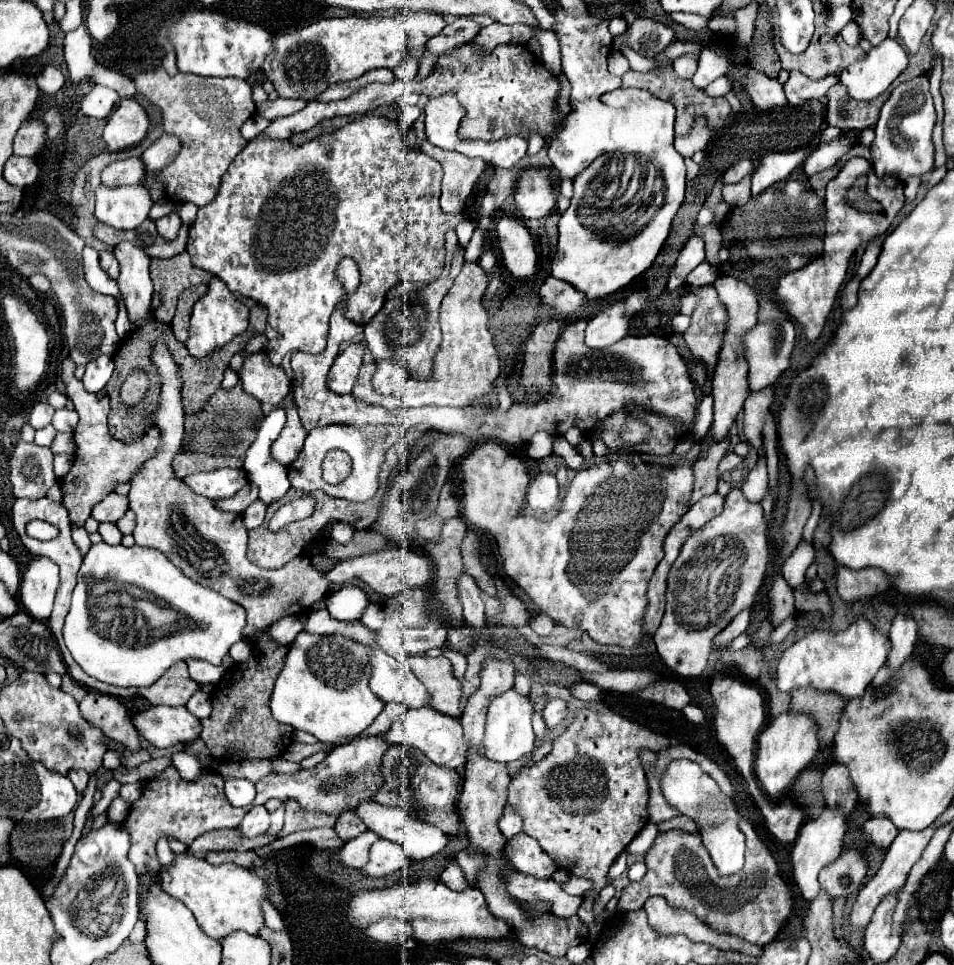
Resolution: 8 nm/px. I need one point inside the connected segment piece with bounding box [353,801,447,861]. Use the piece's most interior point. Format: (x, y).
(421, 840)

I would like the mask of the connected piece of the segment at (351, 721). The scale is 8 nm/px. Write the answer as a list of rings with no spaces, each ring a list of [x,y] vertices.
[[[301,631],[291,643],[285,657],[285,667],[275,681],[275,689],[271,695],[273,717],[285,725],[291,725],[293,729],[309,731],[325,743],[339,743],[345,737],[355,737],[365,727],[369,727],[385,707],[383,701],[379,701],[371,693],[369,677],[371,669],[367,663],[367,649],[363,645],[357,645],[355,641],[349,641],[341,635],[311,635],[307,631]]]

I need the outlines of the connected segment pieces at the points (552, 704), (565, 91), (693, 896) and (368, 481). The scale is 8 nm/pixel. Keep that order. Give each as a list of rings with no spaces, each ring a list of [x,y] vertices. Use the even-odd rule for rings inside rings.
[[[551,699],[543,709],[543,721],[549,729],[557,727],[565,719],[565,715],[567,715],[567,705],[561,699]]]
[[[559,75],[559,81],[561,81],[561,93],[559,93],[557,105],[559,105],[559,113],[563,117],[569,113],[569,81],[563,75]]]
[[[741,819],[739,829],[747,837],[747,853],[745,853],[745,867],[741,869],[741,873],[735,873],[733,877],[721,877],[717,873],[717,869],[711,865],[711,857],[709,857],[707,849],[703,847],[699,835],[691,835],[691,833],[685,833],[685,831],[659,833],[655,843],[653,843],[653,847],[645,855],[645,865],[647,865],[645,877],[639,883],[629,883],[623,889],[623,893],[619,897],[619,903],[617,903],[617,909],[621,913],[625,913],[627,909],[635,909],[635,901],[647,901],[653,895],[661,895],[661,897],[667,899],[669,905],[693,913],[697,919],[701,919],[703,923],[711,925],[719,933],[737,935],[737,937],[745,939],[745,941],[749,941],[753,945],[759,945],[759,947],[767,945],[769,941],[775,939],[777,931],[781,929],[785,919],[791,915],[793,901],[791,901],[791,893],[789,893],[787,885],[779,877],[779,869],[777,869],[777,863],[775,863],[773,855],[769,853],[765,843],[757,837],[757,833],[751,827],[751,823]]]
[[[325,425],[325,427],[315,427],[307,433],[305,437],[305,445],[301,449],[299,459],[293,463],[293,467],[289,467],[289,481],[293,485],[293,489],[303,491],[303,493],[313,493],[313,491],[327,491],[333,497],[341,497],[347,501],[367,501],[373,497],[373,493],[377,491],[379,483],[377,483],[377,475],[379,475],[379,467],[383,463],[385,451],[391,449],[401,437],[407,439],[417,439],[419,435],[423,435],[427,429],[425,425],[413,427],[413,429],[401,429],[397,425],[365,425],[365,427],[353,427],[353,425]],[[329,449],[343,449],[351,455],[353,459],[353,473],[351,477],[347,477],[343,483],[331,487],[321,479],[321,461],[325,457],[325,453]]]

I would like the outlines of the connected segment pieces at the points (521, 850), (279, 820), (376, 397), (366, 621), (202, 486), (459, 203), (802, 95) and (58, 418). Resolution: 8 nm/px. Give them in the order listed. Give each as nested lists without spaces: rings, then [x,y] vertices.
[[[525,833],[513,835],[507,841],[505,851],[509,861],[519,873],[543,879],[543,877],[553,877],[553,873],[559,871],[553,859],[537,845],[537,841],[533,841],[533,837]]]
[[[283,801],[281,806],[270,813],[270,827],[267,831],[269,835],[276,835],[279,833],[284,824],[284,813],[286,808],[286,801]]]
[[[363,363],[361,371],[359,371],[359,383],[355,385],[353,395],[367,405],[379,405],[385,409],[399,409],[403,405],[399,399],[385,397],[373,389],[373,383],[371,383],[373,375],[375,375],[375,363]]]
[[[370,603],[360,621],[370,629],[373,629],[373,631],[378,632],[380,630],[380,626],[383,623],[383,619],[381,616],[381,606]]]
[[[217,469],[211,473],[195,473],[185,479],[185,483],[195,491],[205,497],[233,497],[245,483],[247,483],[247,473],[243,469]]]
[[[421,141],[421,151],[439,161],[443,167],[441,209],[445,213],[463,211],[473,185],[485,169],[485,163],[481,159],[469,159],[457,151],[437,149],[435,145],[429,145],[429,141]]]
[[[791,71],[789,81],[783,85],[785,95],[789,105],[801,105],[809,99],[825,99],[825,93],[829,91],[829,87],[833,87],[839,79],[835,75],[829,75],[821,81],[811,81],[809,77],[805,77],[801,71]]]
[[[71,409],[55,411],[53,421],[51,421],[51,425],[61,433],[73,433],[77,423],[79,423],[79,415],[77,415],[77,411],[71,411]]]

